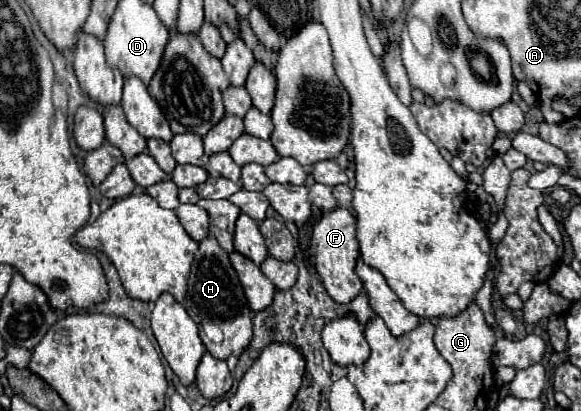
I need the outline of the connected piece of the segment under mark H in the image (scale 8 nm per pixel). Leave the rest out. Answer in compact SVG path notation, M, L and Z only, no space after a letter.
M206 236L200 242L200 248L194 256L190 278L188 278L188 294L184 302L190 318L201 324L200 337L206 350L218 360L226 360L230 354L240 356L244 348L252 340L252 320L250 308L244 298L238 276L230 264L228 252L224 252L214 236Z

